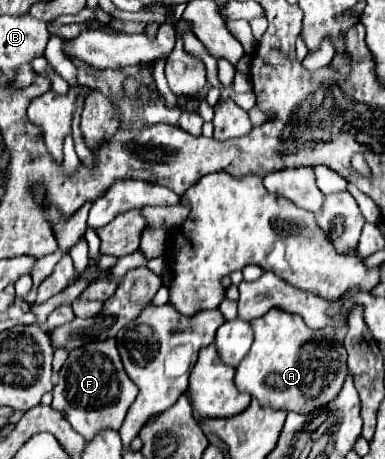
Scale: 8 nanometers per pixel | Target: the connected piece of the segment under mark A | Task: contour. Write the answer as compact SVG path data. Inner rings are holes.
M277 307L269 309L263 317L253 319L251 327L255 341L235 373L235 385L239 391L255 397L261 407L303 415L315 411L317 407L325 407L325 403L331 403L337 397L349 373L343 343L333 343L331 337L327 339L325 331L309 329L299 315ZM309 343L329 343L329 349L303 349Z

